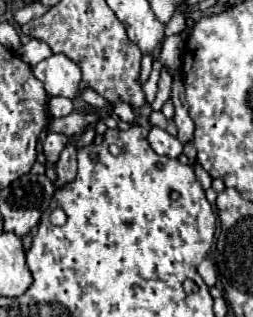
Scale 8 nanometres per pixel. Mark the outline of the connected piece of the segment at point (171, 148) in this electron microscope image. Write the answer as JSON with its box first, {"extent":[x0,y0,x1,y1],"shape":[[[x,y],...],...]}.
{"extent":[147,126,183,158],"shape":[[[153,126],[151,132],[149,132],[149,136],[147,136],[147,140],[149,140],[151,148],[153,148],[159,156],[177,158],[177,156],[183,152],[183,144],[181,144],[175,136],[167,134],[167,132],[161,130],[161,128],[155,128],[155,126]]]}

